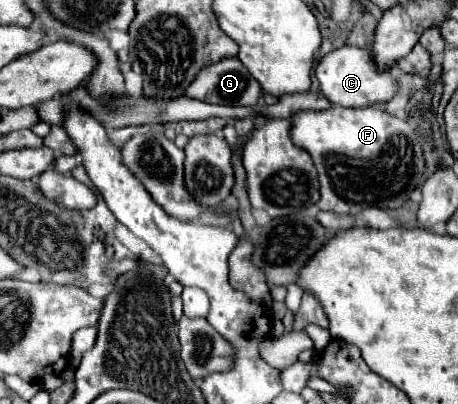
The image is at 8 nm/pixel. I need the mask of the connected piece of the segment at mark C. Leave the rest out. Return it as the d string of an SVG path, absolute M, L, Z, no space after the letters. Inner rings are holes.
M339 47L327 53L315 67L315 77L323 95L339 107L371 107L389 101L397 93L397 85L389 71L379 73L373 67L371 51L359 47Z

